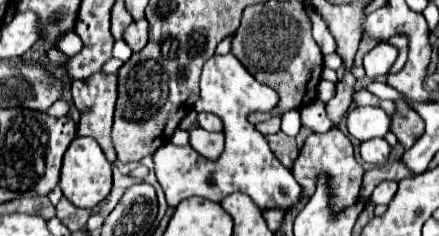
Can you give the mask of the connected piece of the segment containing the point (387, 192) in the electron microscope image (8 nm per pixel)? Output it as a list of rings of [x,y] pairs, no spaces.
[[[380,182],[380,184],[374,188],[370,197],[363,201],[364,206],[369,203],[380,205],[382,202],[388,205],[397,192],[397,186],[397,182]]]

